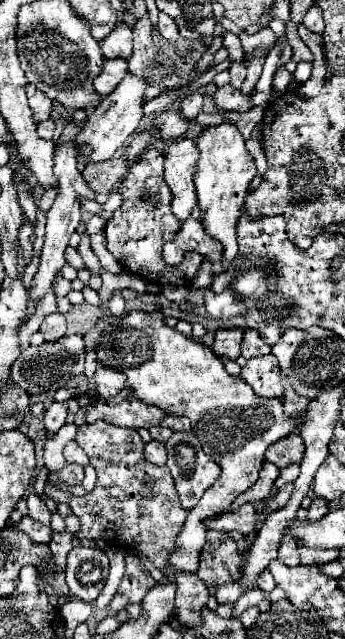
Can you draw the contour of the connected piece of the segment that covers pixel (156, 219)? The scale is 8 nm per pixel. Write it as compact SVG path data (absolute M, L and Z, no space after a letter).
M149 148L145 154L141 154L125 174L125 180L119 184L119 192L123 194L123 204L119 210L113 212L113 216L105 224L107 250L117 258L117 262L127 272L141 274L148 283L161 284L161 286L190 284L203 262L201 254L189 251L185 254L183 262L175 266L165 264L161 256L163 242L171 240L181 226L181 222L171 212L171 190L163 180L163 152Z

